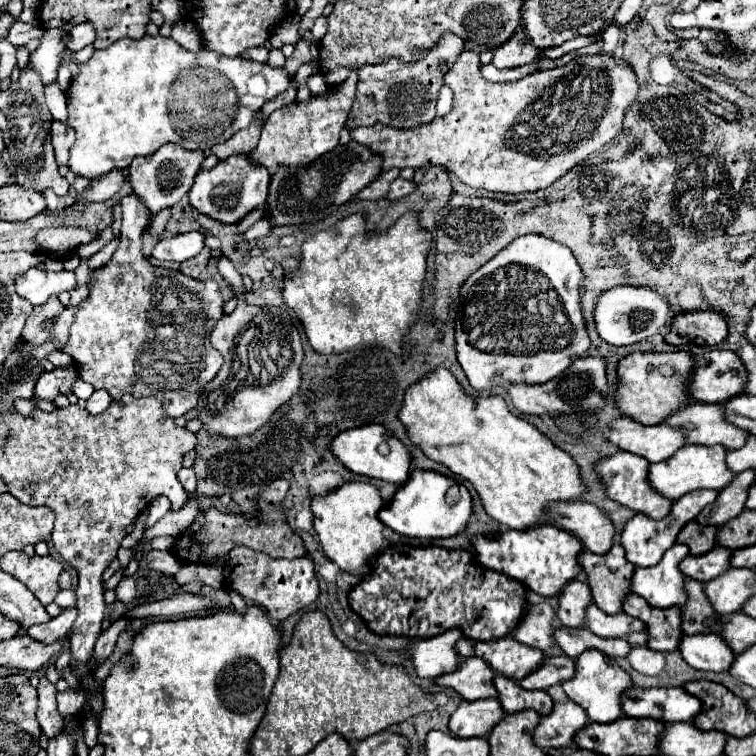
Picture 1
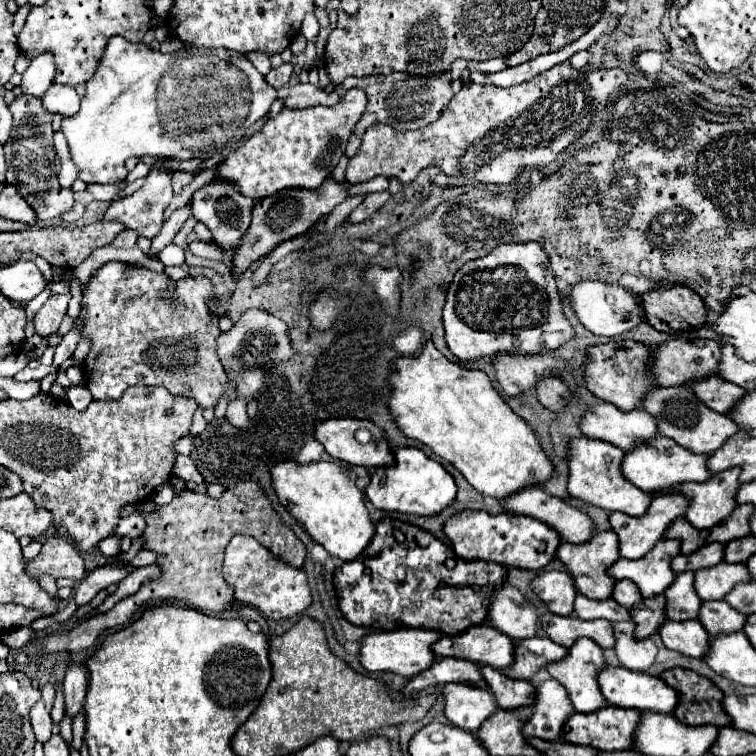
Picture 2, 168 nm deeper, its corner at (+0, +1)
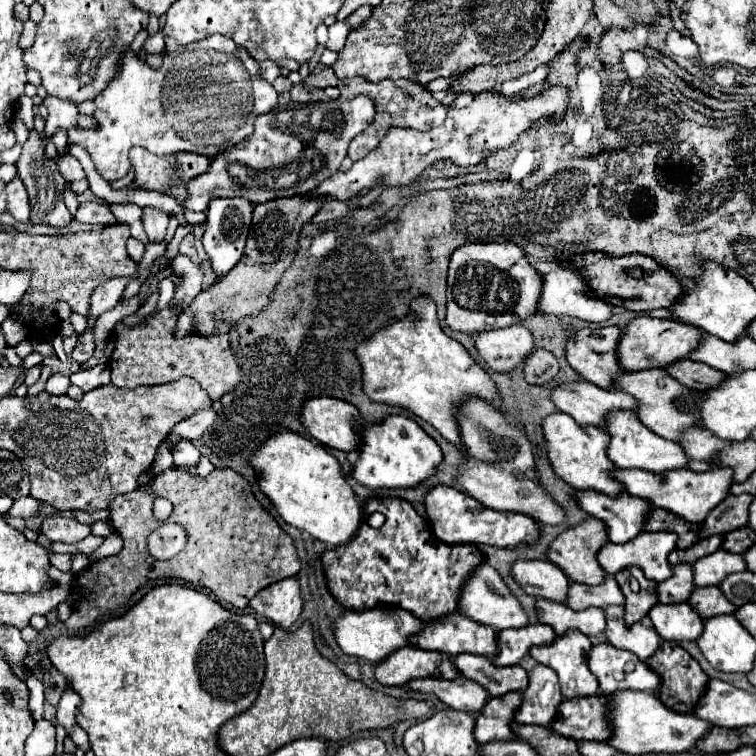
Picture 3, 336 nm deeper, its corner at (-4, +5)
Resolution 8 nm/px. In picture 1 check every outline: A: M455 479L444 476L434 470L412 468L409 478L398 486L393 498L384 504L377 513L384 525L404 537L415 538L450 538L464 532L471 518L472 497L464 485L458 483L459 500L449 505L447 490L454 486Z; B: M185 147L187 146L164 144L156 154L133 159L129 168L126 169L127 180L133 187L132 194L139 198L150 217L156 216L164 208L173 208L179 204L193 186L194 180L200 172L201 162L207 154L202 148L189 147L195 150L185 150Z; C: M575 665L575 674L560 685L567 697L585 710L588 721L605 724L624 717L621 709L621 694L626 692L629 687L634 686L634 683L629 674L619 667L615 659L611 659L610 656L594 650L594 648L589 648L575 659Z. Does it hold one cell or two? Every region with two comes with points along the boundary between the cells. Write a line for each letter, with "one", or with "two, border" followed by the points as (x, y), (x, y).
A: one
B: one
C: one

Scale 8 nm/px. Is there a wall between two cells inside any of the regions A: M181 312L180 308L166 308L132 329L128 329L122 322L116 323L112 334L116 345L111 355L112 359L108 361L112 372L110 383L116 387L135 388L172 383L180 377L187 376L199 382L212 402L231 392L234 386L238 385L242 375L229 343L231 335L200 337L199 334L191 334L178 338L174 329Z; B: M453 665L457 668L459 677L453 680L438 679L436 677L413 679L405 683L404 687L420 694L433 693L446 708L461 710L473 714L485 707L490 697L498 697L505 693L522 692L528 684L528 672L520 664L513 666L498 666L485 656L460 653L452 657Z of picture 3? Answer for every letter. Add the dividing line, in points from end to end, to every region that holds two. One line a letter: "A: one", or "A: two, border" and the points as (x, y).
A: one
B: two, border (459, 674), (474, 680), (490, 696)

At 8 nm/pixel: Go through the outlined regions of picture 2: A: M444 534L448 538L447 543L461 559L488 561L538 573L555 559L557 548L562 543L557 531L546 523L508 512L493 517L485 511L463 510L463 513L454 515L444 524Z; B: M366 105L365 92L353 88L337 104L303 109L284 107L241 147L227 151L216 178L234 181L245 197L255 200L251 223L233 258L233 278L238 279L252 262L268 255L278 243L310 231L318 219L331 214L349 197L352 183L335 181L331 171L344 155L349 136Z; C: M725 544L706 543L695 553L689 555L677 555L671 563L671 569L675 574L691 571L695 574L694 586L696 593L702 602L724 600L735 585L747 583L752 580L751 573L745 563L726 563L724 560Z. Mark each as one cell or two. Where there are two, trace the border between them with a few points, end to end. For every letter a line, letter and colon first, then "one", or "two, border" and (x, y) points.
A: one
B: two, border (330, 175), (315, 187), (285, 187), (277, 192), (263, 196), (255, 202)
C: two, border (723, 560), (711, 567), (701, 568), (694, 572)

